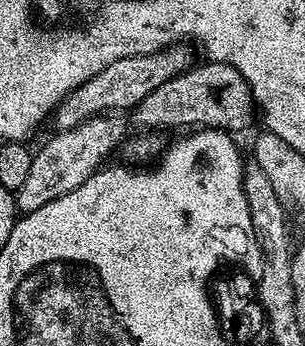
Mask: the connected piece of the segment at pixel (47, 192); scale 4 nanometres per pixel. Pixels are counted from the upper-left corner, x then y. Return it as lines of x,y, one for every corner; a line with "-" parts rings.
121,116
90,117
76,127
55,132
55,137
48,138
34,153
32,167
28,170
28,179
24,182
24,187
16,191
17,208
22,213
36,211
36,207
44,207
44,203
52,203
52,199
60,199
60,195
68,195
68,191
76,191
80,183
84,183
92,174
98,172
105,162
102,160
118,144
119,148
127,136
126,125
118,117

